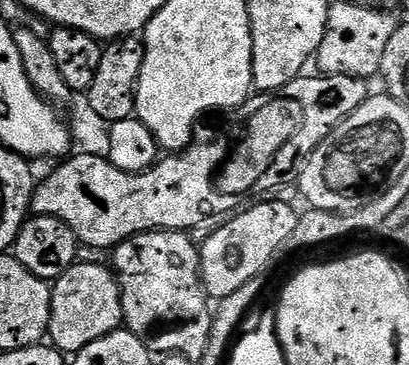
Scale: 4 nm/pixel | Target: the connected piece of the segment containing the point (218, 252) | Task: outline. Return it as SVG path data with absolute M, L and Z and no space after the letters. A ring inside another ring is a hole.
M259 200L252 206L255 206L252 210L244 209L228 217L219 224L224 226L217 227L201 242L203 287L212 299L231 298L233 292L256 281L259 273L274 260L275 253L286 247L289 236L293 236L293 228L297 228L300 211L294 205L276 200Z

